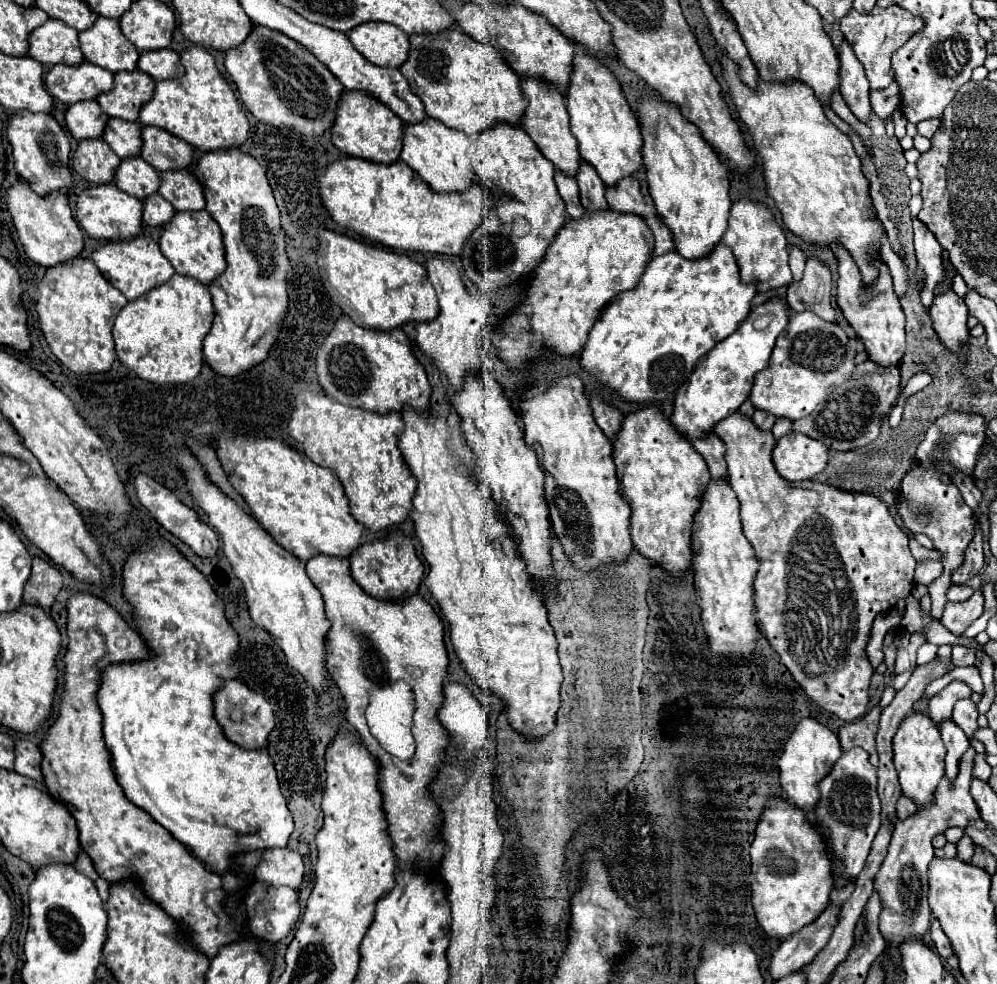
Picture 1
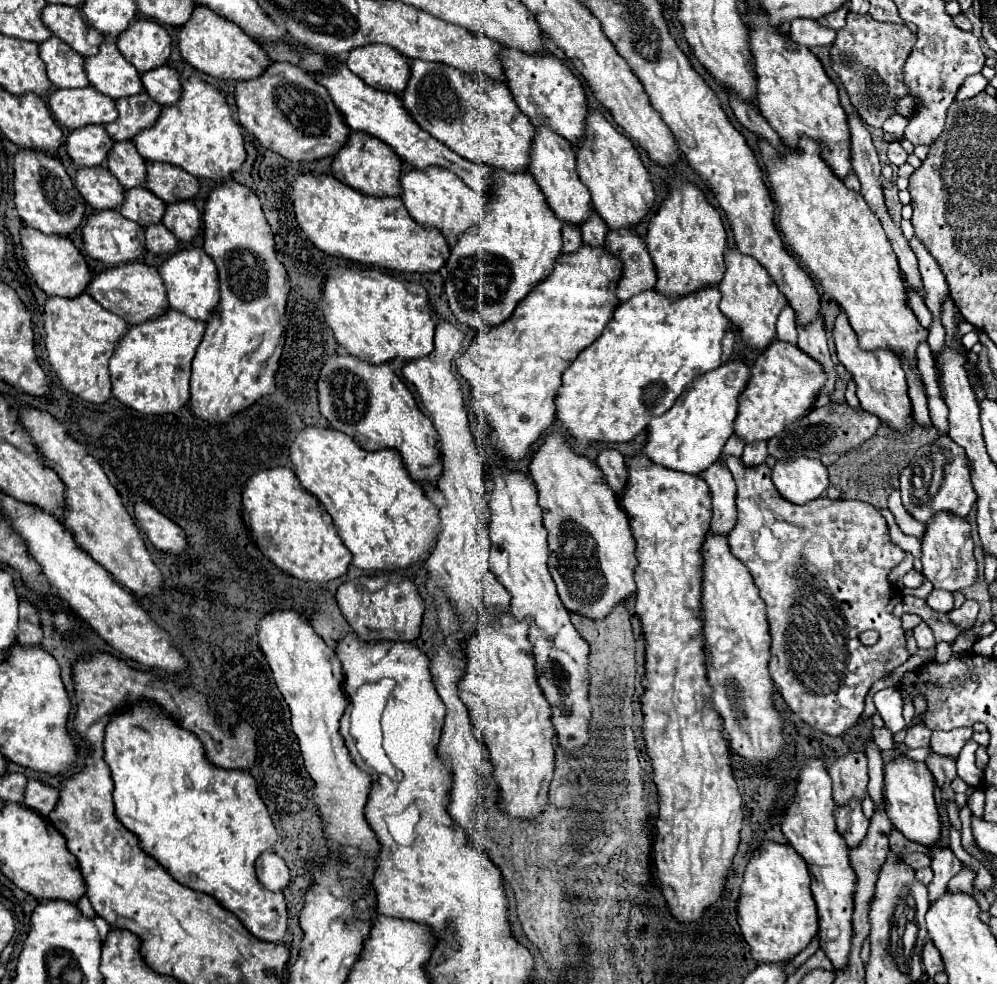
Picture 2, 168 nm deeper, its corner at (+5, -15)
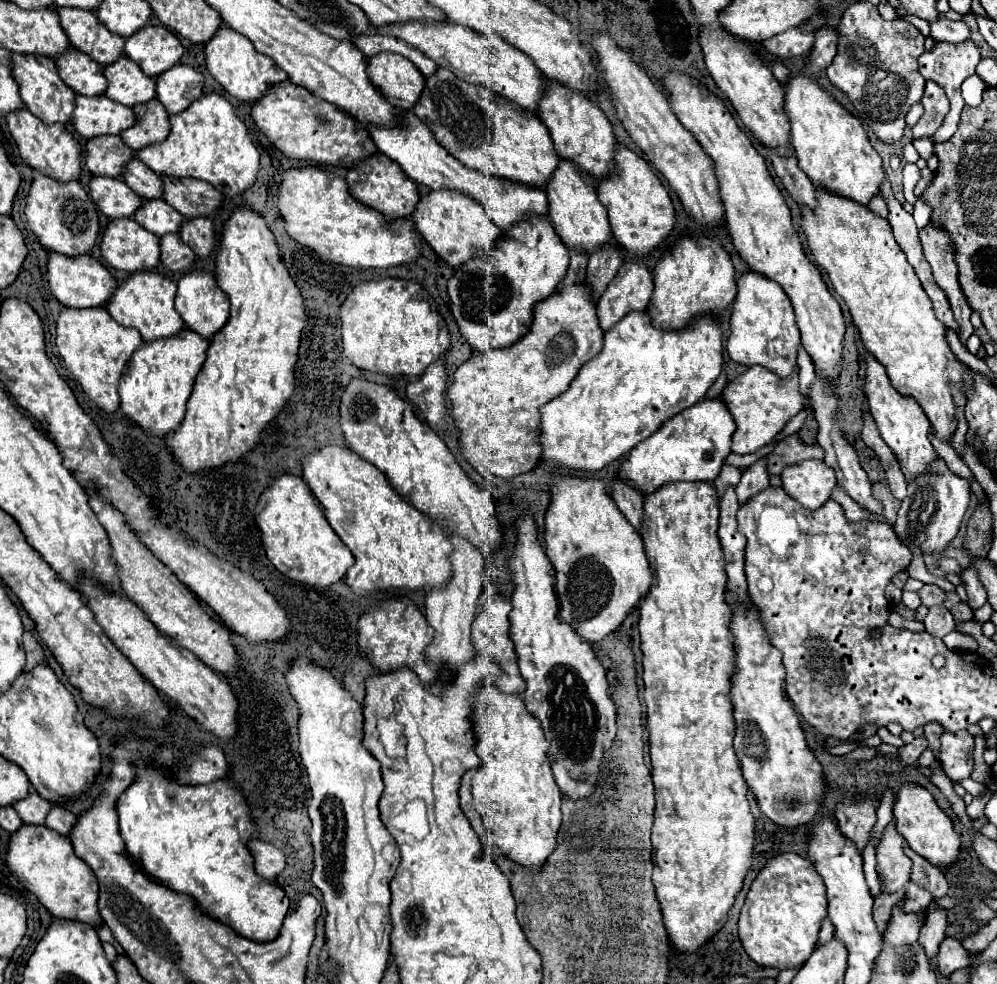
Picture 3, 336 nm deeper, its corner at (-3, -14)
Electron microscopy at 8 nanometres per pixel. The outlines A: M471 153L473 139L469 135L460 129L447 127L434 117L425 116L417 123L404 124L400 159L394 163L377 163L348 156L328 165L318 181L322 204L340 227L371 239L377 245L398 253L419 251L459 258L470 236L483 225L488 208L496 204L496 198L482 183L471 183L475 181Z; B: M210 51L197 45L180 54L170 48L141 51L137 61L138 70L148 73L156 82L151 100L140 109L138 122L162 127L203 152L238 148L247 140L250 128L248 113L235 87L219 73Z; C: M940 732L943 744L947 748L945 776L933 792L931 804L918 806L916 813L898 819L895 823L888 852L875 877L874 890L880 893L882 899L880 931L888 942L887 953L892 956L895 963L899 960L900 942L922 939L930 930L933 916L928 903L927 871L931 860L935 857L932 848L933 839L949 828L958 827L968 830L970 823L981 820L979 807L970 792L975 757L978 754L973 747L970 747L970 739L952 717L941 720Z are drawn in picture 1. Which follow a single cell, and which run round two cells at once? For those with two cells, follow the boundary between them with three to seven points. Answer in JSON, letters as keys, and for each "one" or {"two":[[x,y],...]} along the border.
{"A":{"two":[[400,157],[426,184],[436,191],[461,191],[470,182]]},"B":{"two":[[180,54],[179,61],[183,69],[180,75],[156,82]]},"C":{"two":[[969,745],[957,761],[955,776],[951,778],[945,776]]}}

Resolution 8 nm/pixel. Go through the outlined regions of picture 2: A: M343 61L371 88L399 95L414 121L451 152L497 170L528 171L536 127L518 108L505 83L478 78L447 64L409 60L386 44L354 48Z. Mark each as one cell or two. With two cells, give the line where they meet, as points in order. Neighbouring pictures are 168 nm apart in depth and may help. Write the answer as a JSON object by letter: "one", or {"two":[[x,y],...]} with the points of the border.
{"A":{"two":[[411,60],[409,62],[409,79],[403,92],[399,95]]}}

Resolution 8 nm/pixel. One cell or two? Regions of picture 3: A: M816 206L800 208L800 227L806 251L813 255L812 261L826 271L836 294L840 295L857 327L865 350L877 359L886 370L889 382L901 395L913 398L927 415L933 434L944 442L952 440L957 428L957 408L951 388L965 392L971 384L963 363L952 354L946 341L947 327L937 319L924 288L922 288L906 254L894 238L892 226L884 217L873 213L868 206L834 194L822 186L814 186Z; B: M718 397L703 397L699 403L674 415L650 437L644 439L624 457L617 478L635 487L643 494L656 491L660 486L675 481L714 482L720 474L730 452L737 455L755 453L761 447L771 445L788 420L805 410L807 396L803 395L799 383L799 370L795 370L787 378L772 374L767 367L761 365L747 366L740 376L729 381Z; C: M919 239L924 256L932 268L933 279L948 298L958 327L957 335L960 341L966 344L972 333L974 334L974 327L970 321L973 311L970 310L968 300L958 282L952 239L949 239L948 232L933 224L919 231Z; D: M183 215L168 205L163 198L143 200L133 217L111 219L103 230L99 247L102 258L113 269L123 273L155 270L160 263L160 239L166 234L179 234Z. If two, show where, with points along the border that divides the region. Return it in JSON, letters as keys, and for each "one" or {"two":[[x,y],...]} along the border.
{"A":"one","B":{"two":[[722,394],[724,406],[735,423],[735,430],[731,436],[732,451]]},"C":"one","D":{"two":[[133,217],[145,229],[158,237]]}}

